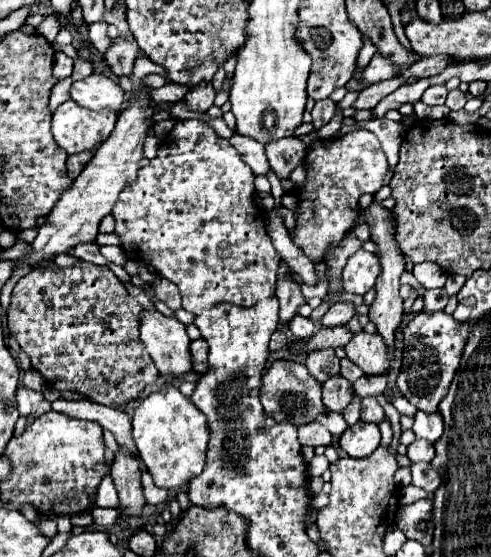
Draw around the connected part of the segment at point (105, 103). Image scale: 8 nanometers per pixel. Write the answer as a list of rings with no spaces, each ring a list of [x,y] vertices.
[[[90,74],[84,80],[78,80],[70,88],[70,96],[74,102],[82,104],[88,110],[114,110],[122,108],[126,92],[118,86],[118,82],[110,80],[104,74]]]

